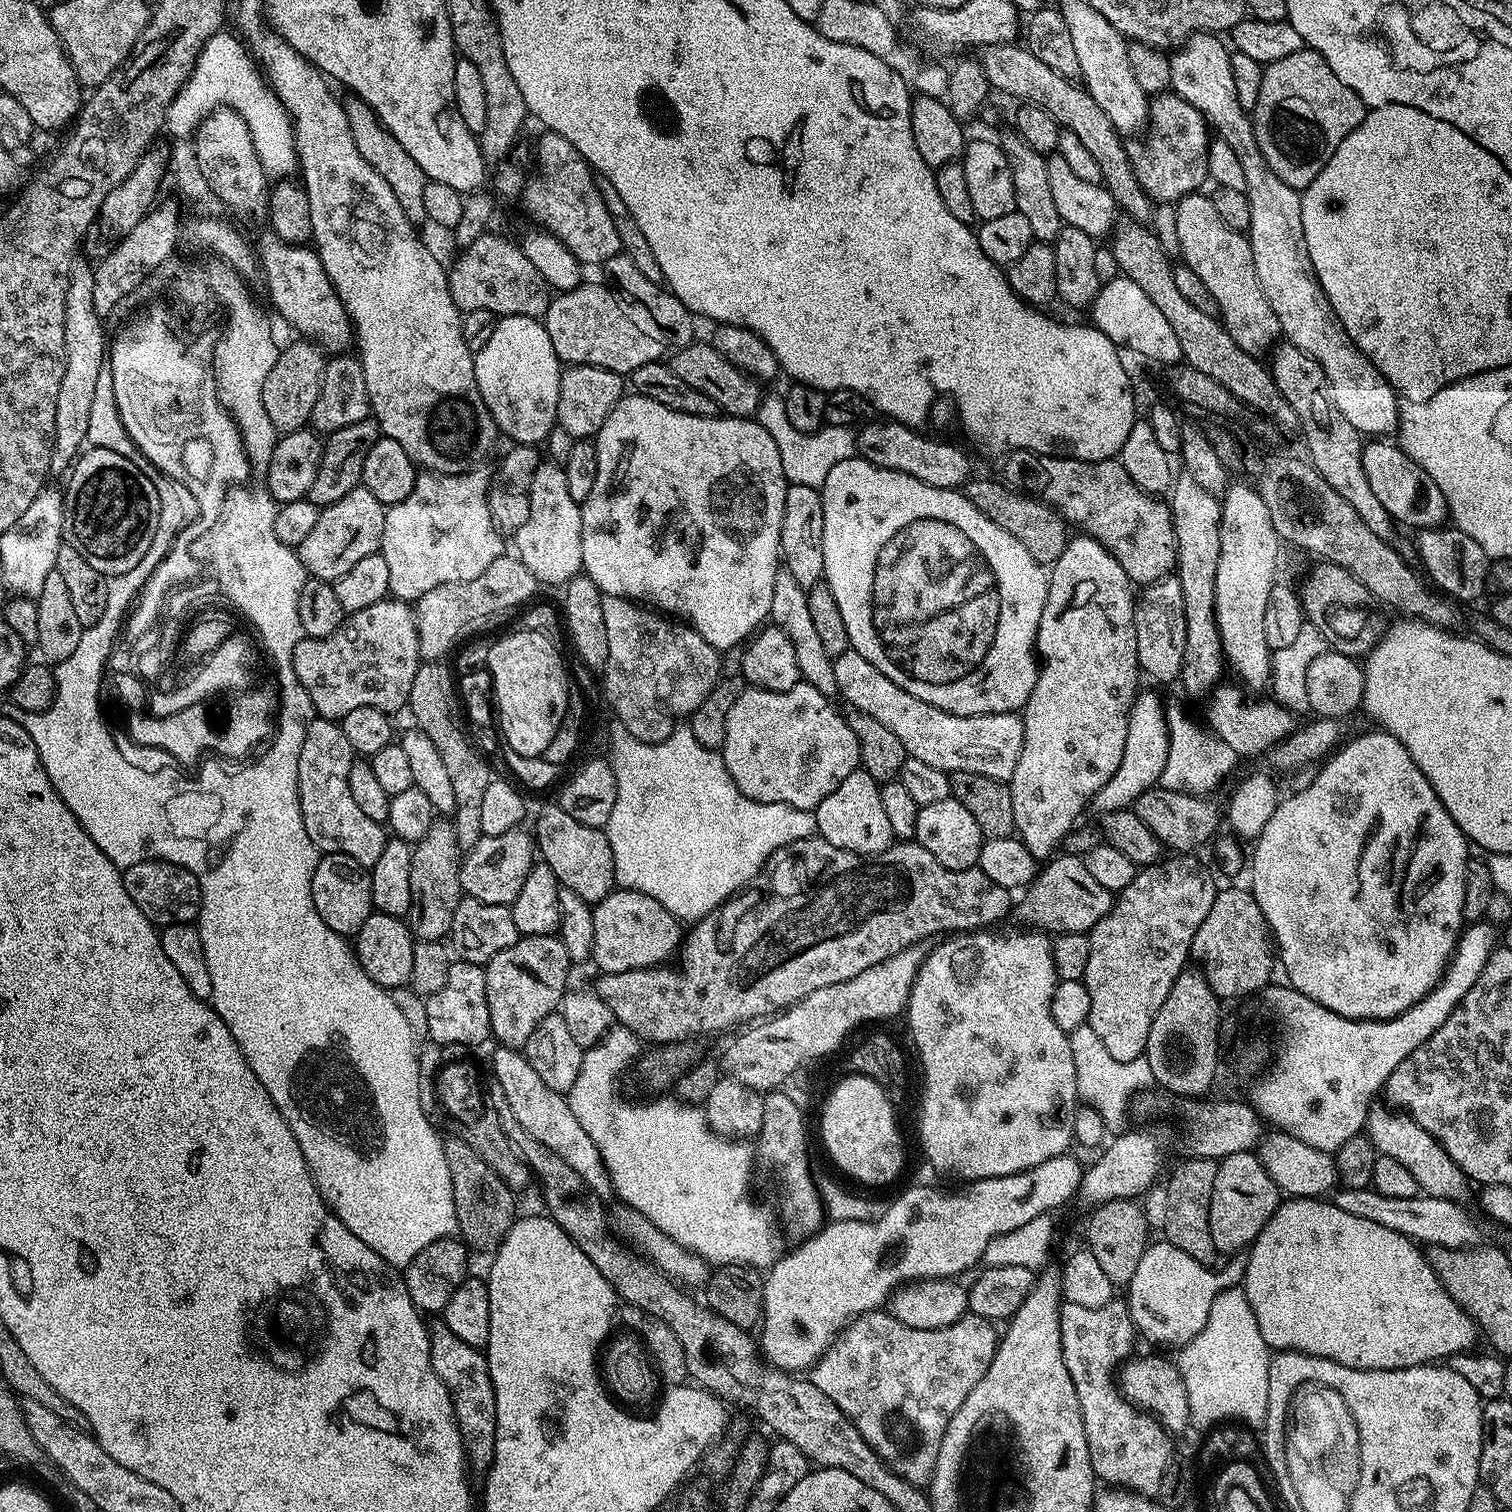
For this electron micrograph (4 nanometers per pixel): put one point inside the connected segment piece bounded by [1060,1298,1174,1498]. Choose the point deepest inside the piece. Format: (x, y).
(1130, 1450)

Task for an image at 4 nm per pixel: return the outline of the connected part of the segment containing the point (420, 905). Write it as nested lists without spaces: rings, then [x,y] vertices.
[[[444,818],[433,819],[426,834],[411,845],[410,910],[406,917],[408,929],[416,940],[443,941],[451,933],[454,910],[462,898],[460,891],[460,862],[462,853],[456,841],[456,831]]]

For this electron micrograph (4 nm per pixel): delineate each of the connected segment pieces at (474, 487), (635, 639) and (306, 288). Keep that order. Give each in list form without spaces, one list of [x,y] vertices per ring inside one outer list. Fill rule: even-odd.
[[[484,466],[457,476],[442,476],[439,472],[424,470],[417,475],[410,496],[385,511],[379,553],[386,558],[386,567],[390,570],[390,593],[395,599],[415,602],[422,594],[438,586],[470,582],[470,578],[478,578],[490,562],[505,555],[504,540],[499,536],[498,527],[488,510],[489,487],[490,479]]]
[[[604,596],[601,604],[609,642],[608,665],[602,671],[604,696],[615,719],[634,738],[656,744],[698,710],[721,679],[721,653],[687,624],[651,607],[620,596]]]
[[[271,230],[260,240],[260,264],[268,283],[268,296],[276,312],[290,327],[304,338],[311,338],[332,354],[344,354],[353,347],[352,322],[322,266],[319,256],[311,247],[287,244]]]

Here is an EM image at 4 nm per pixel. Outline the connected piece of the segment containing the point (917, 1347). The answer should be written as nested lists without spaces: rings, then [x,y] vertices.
[[[887,1311],[866,1312],[862,1316],[857,1316],[836,1337],[836,1341],[829,1344],[824,1357],[817,1364],[812,1365],[810,1379],[812,1384],[818,1386],[818,1390],[822,1390],[822,1394],[826,1394],[826,1398],[834,1406],[838,1406],[838,1410],[851,1420],[854,1427],[858,1430],[858,1434],[862,1434],[864,1441],[872,1447],[874,1454],[878,1454],[878,1458],[882,1458],[882,1462],[891,1472],[906,1478],[906,1482],[911,1484],[928,1486],[932,1482],[934,1466],[938,1462],[938,1450],[942,1446],[942,1438],[946,1434],[946,1426],[950,1426],[950,1418],[954,1418],[954,1414],[958,1414],[958,1410],[962,1406],[962,1402],[966,1402],[970,1390],[974,1390],[974,1386],[978,1386],[978,1382],[982,1382],[982,1374],[986,1374],[986,1370],[994,1358],[998,1343],[998,1328],[997,1332],[996,1328],[997,1325],[991,1320],[981,1316],[965,1314],[962,1318],[958,1318],[958,1322],[954,1322],[945,1328],[939,1328],[938,1330],[914,1330],[910,1326],[902,1326],[902,1322],[898,1322],[898,1318],[894,1318]]]

